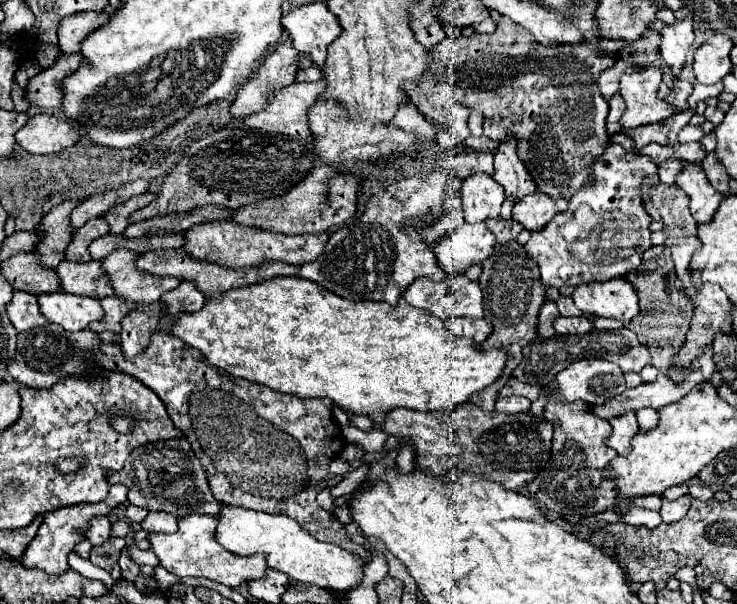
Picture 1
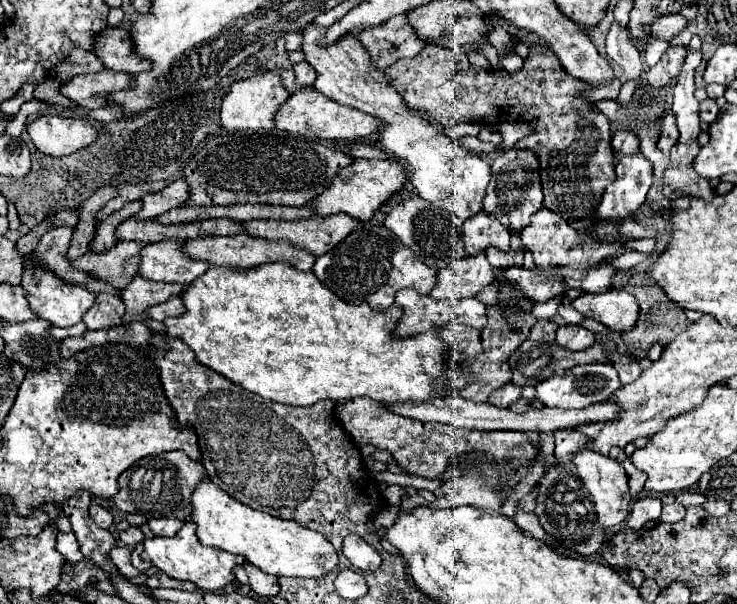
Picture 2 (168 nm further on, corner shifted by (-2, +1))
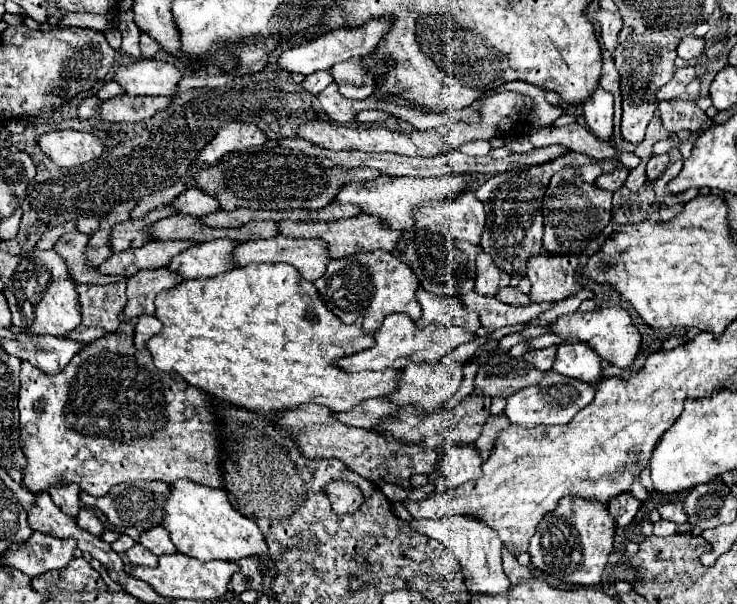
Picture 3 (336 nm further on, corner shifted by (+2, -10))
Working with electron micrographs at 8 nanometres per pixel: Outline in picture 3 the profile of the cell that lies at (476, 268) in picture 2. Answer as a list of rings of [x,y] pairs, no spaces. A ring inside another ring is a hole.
[[[423,289],[417,291],[417,301],[423,307],[423,317],[419,319],[421,325],[427,323],[443,323],[443,325],[461,325],[471,333],[477,331],[481,325],[477,315],[469,311],[459,299],[451,299],[447,295],[427,293]]]

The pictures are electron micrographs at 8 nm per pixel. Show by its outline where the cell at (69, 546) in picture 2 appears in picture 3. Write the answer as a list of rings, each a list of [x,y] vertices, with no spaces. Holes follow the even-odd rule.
[[[35,531],[17,549],[5,551],[1,563],[7,567],[15,567],[29,577],[37,577],[51,569],[67,567],[73,559],[75,547],[75,539],[53,539],[53,535]]]

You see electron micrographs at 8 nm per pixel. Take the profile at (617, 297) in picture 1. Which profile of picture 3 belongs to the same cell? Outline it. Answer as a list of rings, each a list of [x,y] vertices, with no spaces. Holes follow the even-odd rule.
[[[613,307],[613,309],[597,309],[597,311],[589,311],[589,313],[581,313],[575,311],[571,315],[561,315],[553,325],[551,325],[553,333],[567,337],[577,337],[581,341],[585,341],[593,351],[599,353],[599,357],[607,359],[609,363],[617,365],[617,367],[627,367],[633,363],[639,345],[641,345],[641,335],[637,331],[637,327],[633,325],[631,315],[623,309],[623,307]]]

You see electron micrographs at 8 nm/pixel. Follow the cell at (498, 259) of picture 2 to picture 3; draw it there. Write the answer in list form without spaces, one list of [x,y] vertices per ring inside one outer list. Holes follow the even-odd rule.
[[[511,285],[509,287],[501,287],[501,291],[497,295],[499,295],[501,301],[513,303],[513,305],[527,305],[527,303],[531,303],[527,293],[521,293],[519,287],[511,287]]]

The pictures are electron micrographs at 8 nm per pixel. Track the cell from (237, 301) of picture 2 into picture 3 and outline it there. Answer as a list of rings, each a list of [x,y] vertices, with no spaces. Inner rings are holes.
[[[281,263],[281,265],[245,265],[245,267],[231,269],[227,273],[221,273],[217,277],[211,277],[211,279],[183,281],[175,289],[159,293],[157,299],[155,299],[155,307],[157,307],[155,315],[163,323],[163,329],[147,341],[147,349],[153,355],[155,367],[161,369],[161,371],[167,371],[167,373],[181,375],[189,385],[193,385],[193,387],[197,387],[197,389],[201,389],[201,391],[205,391],[205,393],[209,393],[209,395],[225,401],[225,403],[233,403],[237,407],[247,407],[247,409],[257,411],[261,415],[277,415],[277,413],[283,413],[287,409],[295,409],[295,407],[299,407],[303,403],[325,405],[331,411],[351,411],[353,407],[361,405],[365,399],[371,399],[371,397],[389,397],[393,391],[397,391],[399,377],[403,375],[403,371],[393,371],[393,369],[385,369],[385,371],[359,371],[359,373],[353,373],[353,375],[349,375],[347,371],[341,371],[341,367],[337,367],[335,361],[341,359],[341,357],[353,355],[357,351],[373,347],[375,335],[363,331],[363,319],[359,319],[353,325],[345,325],[341,319],[337,319],[337,315],[333,315],[325,307],[325,303],[321,301],[315,285],[309,283],[309,281],[305,281],[295,267],[285,265],[285,263]]]

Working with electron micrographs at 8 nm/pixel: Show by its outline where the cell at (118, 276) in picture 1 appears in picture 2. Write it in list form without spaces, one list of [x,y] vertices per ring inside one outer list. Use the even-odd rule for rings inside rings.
[[[161,240],[155,244],[147,244],[141,252],[139,274],[149,280],[159,282],[179,282],[191,284],[195,278],[209,270],[205,260],[193,260],[183,252],[185,240]]]

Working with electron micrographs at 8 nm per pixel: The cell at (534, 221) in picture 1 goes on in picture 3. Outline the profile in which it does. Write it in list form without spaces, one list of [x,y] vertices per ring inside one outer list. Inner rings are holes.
[[[545,249],[541,255],[535,255],[527,263],[527,277],[531,281],[529,297],[535,303],[541,301],[561,301],[581,289],[581,285],[571,279],[569,271],[577,271],[579,263],[578,255],[553,255]],[[577,283],[577,285],[571,285]]]

